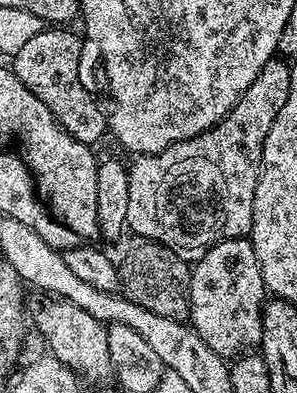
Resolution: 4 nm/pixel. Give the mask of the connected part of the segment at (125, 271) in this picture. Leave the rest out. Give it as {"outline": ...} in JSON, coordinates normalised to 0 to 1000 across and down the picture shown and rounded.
{"outline":[[[451,603],[411,659],[401,662],[401,718],[421,753],[515,799],[626,817],[640,799],[643,677],[586,639],[495,603]]]}

